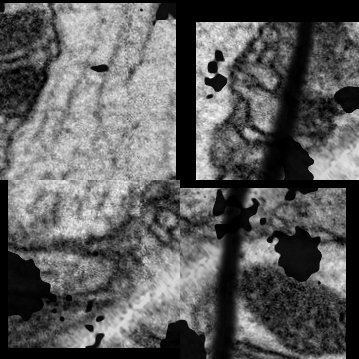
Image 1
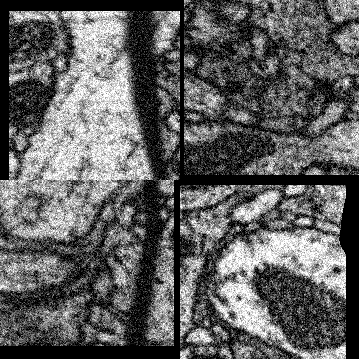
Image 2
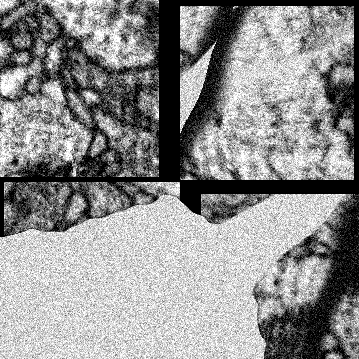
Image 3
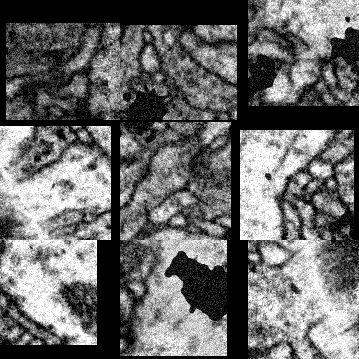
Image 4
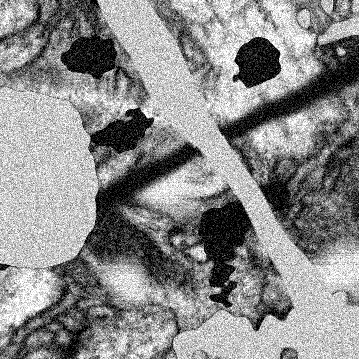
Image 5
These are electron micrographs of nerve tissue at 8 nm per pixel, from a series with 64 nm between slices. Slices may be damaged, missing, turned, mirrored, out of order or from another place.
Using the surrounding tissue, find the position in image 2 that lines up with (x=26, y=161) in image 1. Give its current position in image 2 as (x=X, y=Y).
(x=34, y=171)

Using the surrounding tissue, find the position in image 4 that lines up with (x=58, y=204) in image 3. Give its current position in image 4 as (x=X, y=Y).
(x=170, y=60)

